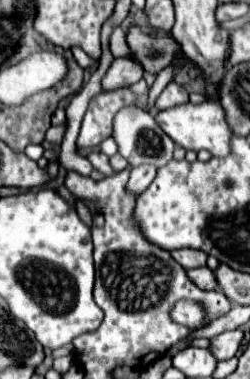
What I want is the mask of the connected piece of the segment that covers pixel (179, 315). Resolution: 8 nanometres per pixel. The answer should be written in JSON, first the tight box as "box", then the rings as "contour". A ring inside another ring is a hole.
{"box":[170,299,208,329],"contour":[[[182,299],[178,301],[172,311],[170,311],[170,317],[184,325],[184,327],[190,327],[190,329],[200,329],[208,323],[208,315],[206,315],[206,307],[204,303],[198,303],[198,301],[190,301],[190,299]]]}

